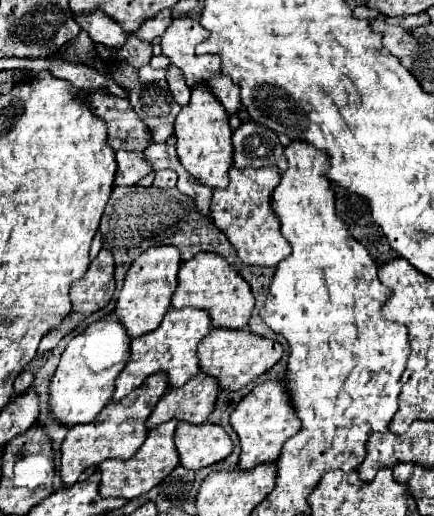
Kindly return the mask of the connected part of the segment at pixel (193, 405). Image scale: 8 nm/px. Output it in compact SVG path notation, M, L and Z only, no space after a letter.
M203 372L193 376L181 388L169 388L147 418L147 428L155 428L171 418L193 424L205 422L215 408L217 392L219 382L215 382L215 378L207 378Z

